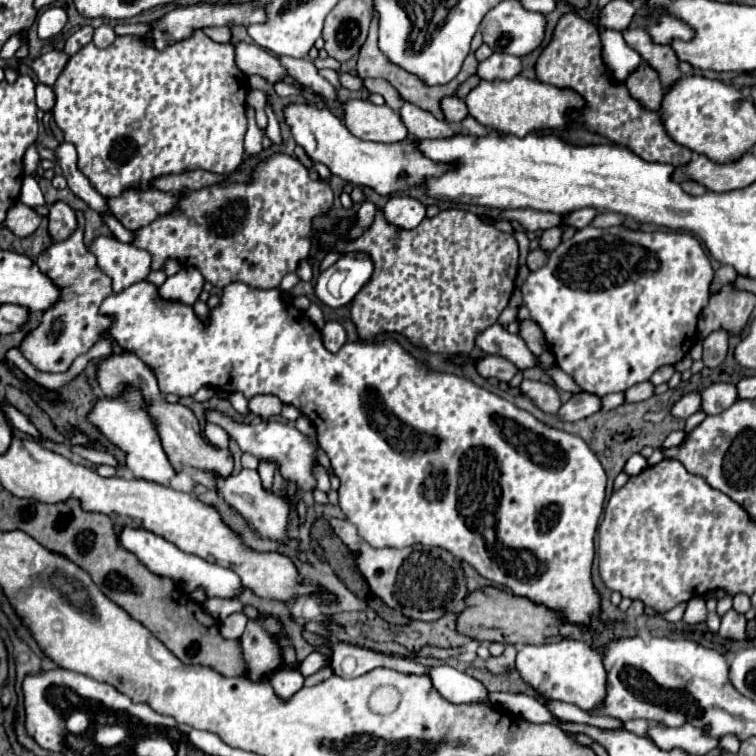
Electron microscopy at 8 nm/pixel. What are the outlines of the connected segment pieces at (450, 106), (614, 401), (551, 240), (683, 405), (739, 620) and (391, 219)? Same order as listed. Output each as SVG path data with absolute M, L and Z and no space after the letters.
M444 96L444 100L440 100L440 108L444 112L446 122L460 122L464 116L468 116L466 104L456 96Z
M614 392L602 398L602 410L612 410L618 408L620 404L624 404L624 394L622 392Z
M566 226L546 230L546 232L542 234L542 238L540 238L540 246L542 246L542 248L546 248L548 252L552 252L552 250L560 244L560 236L562 236L562 232L564 232L564 230L566 230Z
M690 392L690 394L684 394L684 396L672 406L672 416L686 420L688 416L692 416L692 414L698 412L698 410L700 410L700 394L698 394L698 392Z
M728 610L728 612L722 616L720 636L732 638L732 640L742 640L742 638L746 638L746 618L744 618L744 614L738 614L736 610Z
M390 198L382 206L382 214L388 224L404 230L412 230L424 220L426 208L414 198Z

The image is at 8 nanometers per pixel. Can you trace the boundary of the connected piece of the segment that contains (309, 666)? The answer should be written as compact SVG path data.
M314 650L309 656L304 659L304 662L300 664L300 672L302 672L302 676L310 676L310 674L314 674L314 672L318 672L320 668L324 668L324 666L330 665L330 657L321 654L319 651Z

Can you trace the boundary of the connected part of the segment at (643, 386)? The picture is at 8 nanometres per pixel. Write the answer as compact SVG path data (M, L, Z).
M644 380L640 384L634 384L632 388L626 390L626 402L642 402L648 400L654 394L654 384L650 380Z

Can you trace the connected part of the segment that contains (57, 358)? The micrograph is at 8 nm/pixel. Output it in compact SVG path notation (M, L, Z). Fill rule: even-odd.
M76 210L75 214L78 221L76 232L64 242L52 242L50 248L40 252L36 258L38 268L62 288L58 304L44 312L38 328L24 338L20 348L32 366L42 372L66 372L74 358L86 354L102 338L112 322L98 312L104 296L112 294L110 280L104 276L104 272L100 272L96 266L96 256L92 256L84 244L84 212Z

